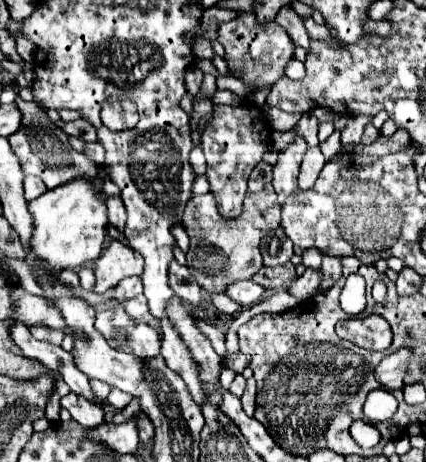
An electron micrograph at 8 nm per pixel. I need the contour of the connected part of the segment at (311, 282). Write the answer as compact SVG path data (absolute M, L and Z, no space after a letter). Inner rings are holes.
M307 269L305 275L297 277L291 287L289 287L289 293L303 301L303 299L309 299L311 295L315 295L315 291L319 289L319 283L321 283L321 271L315 271L315 269Z

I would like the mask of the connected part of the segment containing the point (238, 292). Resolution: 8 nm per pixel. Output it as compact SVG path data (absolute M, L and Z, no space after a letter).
M237 281L231 287L227 287L227 293L233 301L237 301L241 307L247 307L251 303L257 303L263 297L265 289L253 281Z

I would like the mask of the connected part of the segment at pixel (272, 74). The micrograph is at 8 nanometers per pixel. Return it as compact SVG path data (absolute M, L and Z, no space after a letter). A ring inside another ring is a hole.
M241 13L237 19L227 21L219 27L219 43L225 47L225 61L229 63L231 71L243 79L245 83L253 83L257 89L263 85L273 85L285 73L287 61L293 59L293 41L285 33L285 29L277 23L259 25L253 13Z

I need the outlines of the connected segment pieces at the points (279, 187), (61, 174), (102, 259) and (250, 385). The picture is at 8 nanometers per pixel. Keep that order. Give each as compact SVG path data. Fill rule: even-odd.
M295 137L283 151L279 151L277 163L273 165L273 187L279 195L279 203L283 203L287 195L297 189L297 173L305 151L307 143L303 137Z
M17 99L19 109L23 111L23 121L25 127L23 131L15 133L9 137L9 143L13 147L13 153L19 157L23 173L27 175L37 175L41 177L41 181L47 185L47 189L55 189L61 183L69 183L75 177L83 177L83 175L95 175L97 173L97 165L93 161L89 161L85 155L79 155L71 149L69 141L59 141L59 143L51 143L55 137L59 139L57 129L53 127L51 121L45 119L45 109L41 109L35 103L25 103L23 99Z
M113 241L103 251L103 255L99 255L93 271L97 277L93 291L97 295L103 295L107 289L115 287L121 279L131 277L131 275L141 275L143 257L131 247L125 247L121 241Z
M247 379L247 389L241 397L241 403L243 403L243 411L247 415L253 415L255 413L255 379Z

